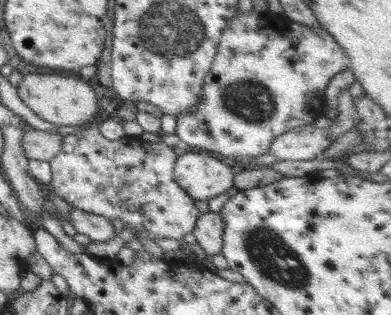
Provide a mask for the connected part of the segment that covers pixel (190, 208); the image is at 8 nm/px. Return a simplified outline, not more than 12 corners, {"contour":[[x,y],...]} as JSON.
{"contour":[[62,138],[48,188],[120,219],[180,241],[201,212],[162,141]]}

